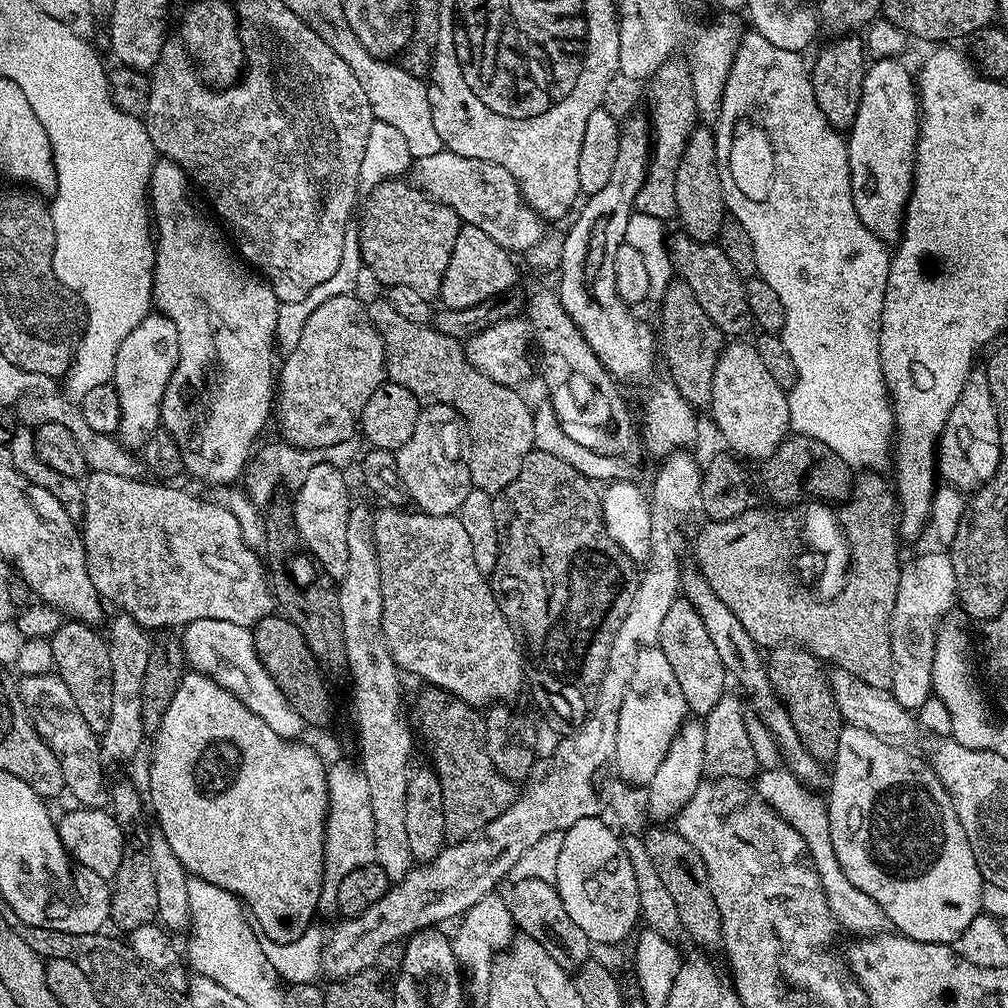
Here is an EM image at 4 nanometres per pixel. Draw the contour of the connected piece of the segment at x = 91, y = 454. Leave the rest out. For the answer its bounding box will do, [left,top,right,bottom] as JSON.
[14,392,141,480]

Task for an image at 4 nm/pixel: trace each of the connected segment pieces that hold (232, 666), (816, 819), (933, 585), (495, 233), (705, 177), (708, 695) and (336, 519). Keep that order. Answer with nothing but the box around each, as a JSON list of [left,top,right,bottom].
[[182,618,306,740],[754,770,886,937],[890,551,956,710],[410,150,546,254],[674,126,726,241],[658,598,726,718],[292,465,353,578]]

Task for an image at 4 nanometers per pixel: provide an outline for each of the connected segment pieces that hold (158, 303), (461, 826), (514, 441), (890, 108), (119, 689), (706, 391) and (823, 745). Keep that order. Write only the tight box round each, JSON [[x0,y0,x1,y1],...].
[[148,158,280,484],[410,686,518,842],[367,298,534,494],[847,58,920,242],[99,613,152,774],[658,283,726,410],[766,646,844,762]]

